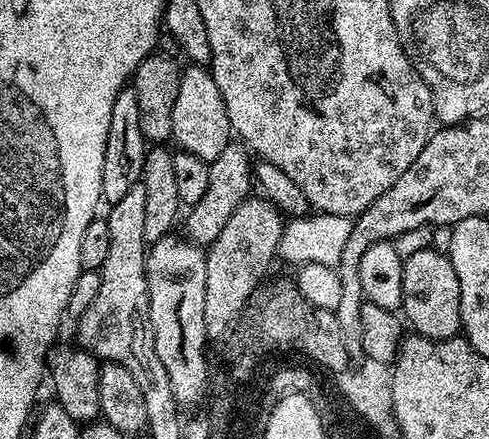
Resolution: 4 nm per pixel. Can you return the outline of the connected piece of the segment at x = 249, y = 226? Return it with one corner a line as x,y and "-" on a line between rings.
248,197
226,222
225,229
218,234
217,239
206,248
207,264
205,265
205,323
214,331
226,326
235,319
236,312
247,304
251,296
255,279
258,279
265,269
272,269
273,261
279,254
279,242
285,226
284,216
271,204
271,200
262,197

